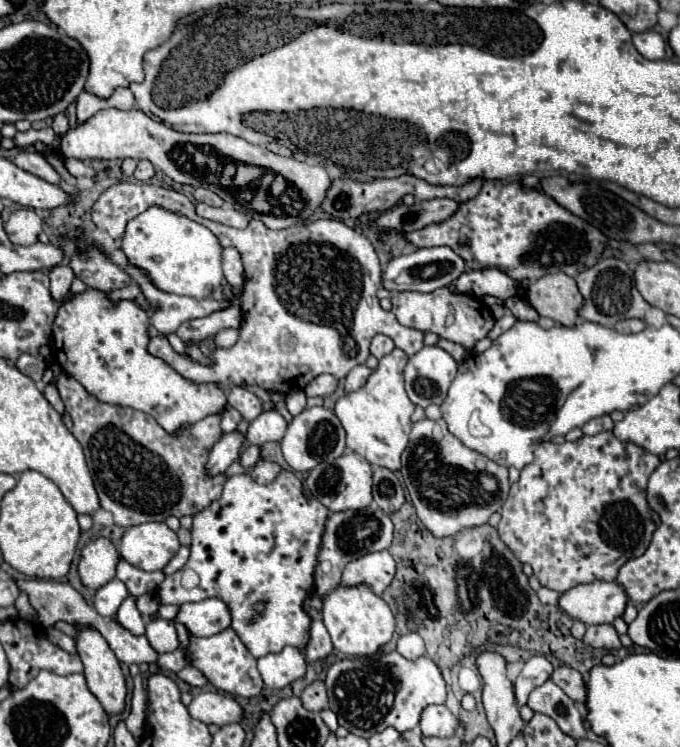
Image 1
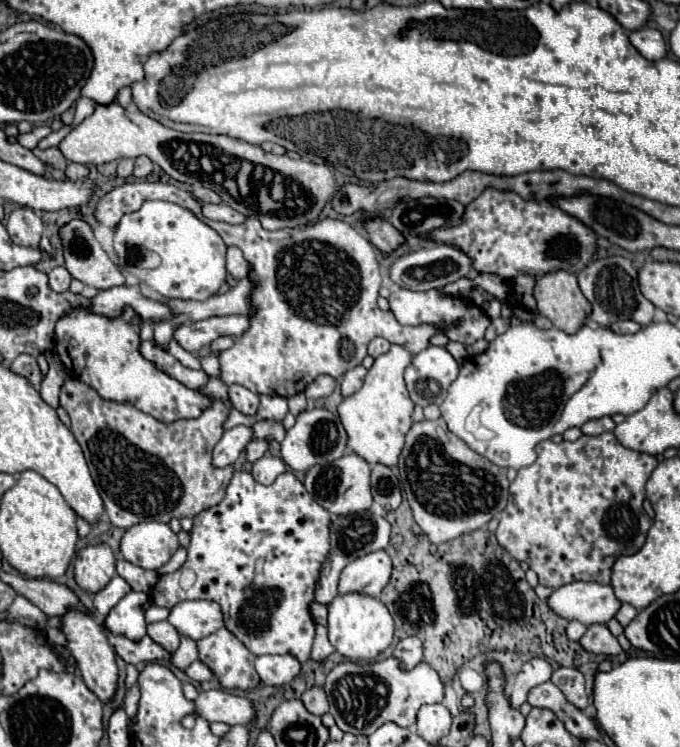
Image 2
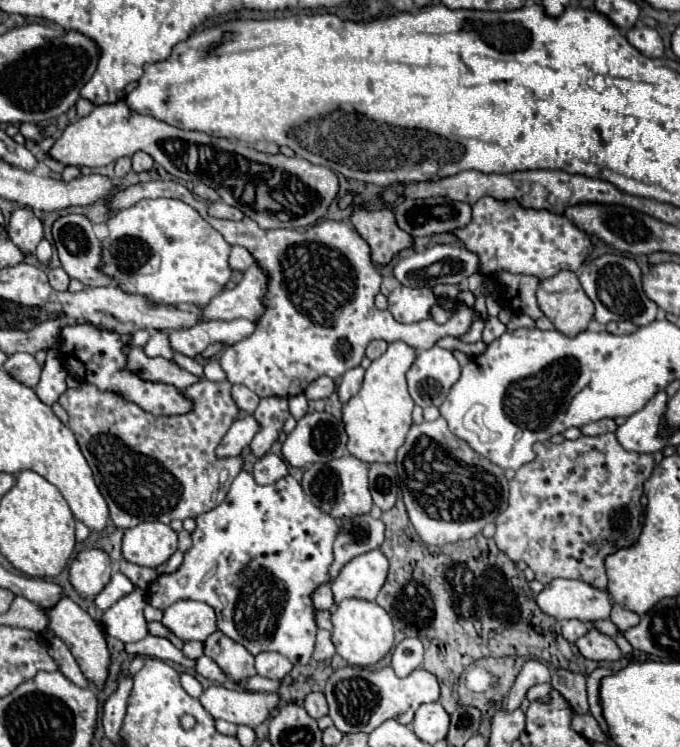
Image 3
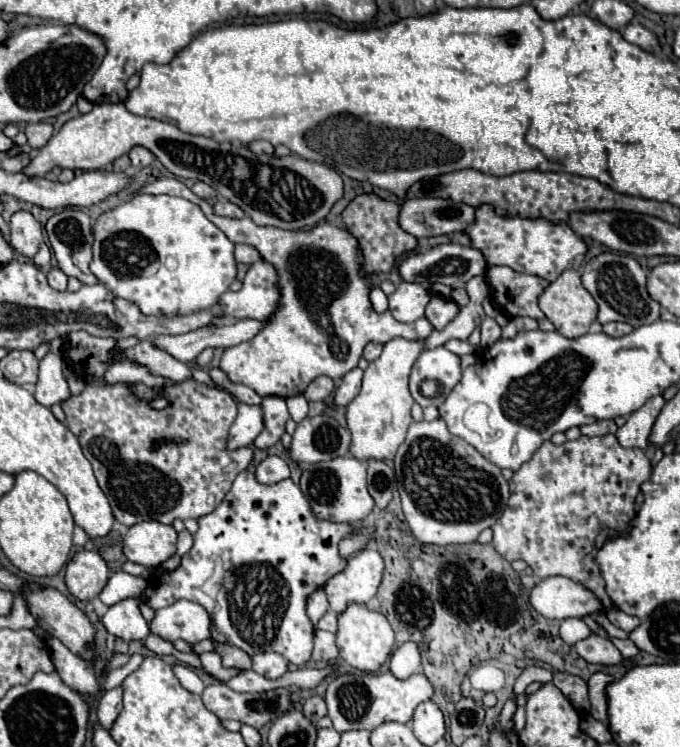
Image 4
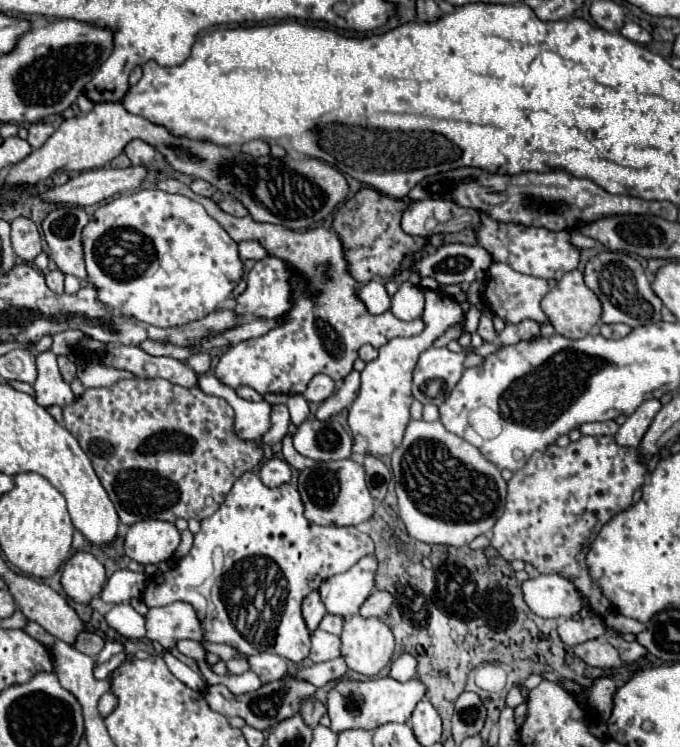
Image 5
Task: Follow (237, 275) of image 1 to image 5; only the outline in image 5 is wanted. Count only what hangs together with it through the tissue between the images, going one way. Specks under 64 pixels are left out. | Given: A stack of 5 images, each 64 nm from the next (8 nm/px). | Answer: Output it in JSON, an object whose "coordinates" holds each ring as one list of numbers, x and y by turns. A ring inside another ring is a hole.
{"coordinates":[[256,240,240,242,240,256,242,256,242,260,248,260,248,258,252,258,252,260,262,260,266,254,268,254,268,252,264,250,264,246,262,246,260,242,256,242]]}

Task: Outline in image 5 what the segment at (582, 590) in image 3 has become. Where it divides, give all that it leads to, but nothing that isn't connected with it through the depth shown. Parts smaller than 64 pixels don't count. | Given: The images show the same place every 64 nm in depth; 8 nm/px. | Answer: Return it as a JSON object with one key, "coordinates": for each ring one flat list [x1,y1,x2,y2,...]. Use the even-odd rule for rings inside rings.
{"coordinates":[[540,574,520,584,524,602,540,618,570,618,582,608,582,594,576,586,558,574]]}

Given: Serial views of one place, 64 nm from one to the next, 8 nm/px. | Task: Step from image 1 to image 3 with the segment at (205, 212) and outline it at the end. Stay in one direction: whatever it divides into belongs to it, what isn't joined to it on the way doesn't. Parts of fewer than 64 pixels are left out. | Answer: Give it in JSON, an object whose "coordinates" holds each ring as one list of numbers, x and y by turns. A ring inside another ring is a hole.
{"coordinates":[[214,202,214,204,210,204,208,206,208,212,210,212,210,216,214,216,214,218,226,218,226,220,242,220,244,218,244,214,238,210,238,208,234,208,234,206,228,206,228,204,224,204,224,202]]}

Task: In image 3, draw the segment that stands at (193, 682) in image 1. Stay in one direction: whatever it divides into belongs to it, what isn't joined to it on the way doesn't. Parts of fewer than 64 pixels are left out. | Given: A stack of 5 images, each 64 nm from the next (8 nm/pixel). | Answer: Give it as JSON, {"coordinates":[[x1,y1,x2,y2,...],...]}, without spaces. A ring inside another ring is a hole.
{"coordinates":[[200,656,198,658,198,664,196,664,196,672,198,674,202,674,204,678,208,678,208,680,214,680,214,682,218,682,218,684,226,684,226,686,230,686,232,682,230,682,230,678,220,670,220,666,210,658,210,656]]}

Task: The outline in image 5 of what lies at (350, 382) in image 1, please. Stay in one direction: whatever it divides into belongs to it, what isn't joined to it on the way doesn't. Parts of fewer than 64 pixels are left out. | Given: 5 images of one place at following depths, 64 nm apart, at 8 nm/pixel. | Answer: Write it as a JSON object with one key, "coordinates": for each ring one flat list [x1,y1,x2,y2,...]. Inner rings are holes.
{"coordinates":[[350,372,346,376,342,388,320,404,320,408,316,410,316,418,318,420,330,420,332,416,336,416,342,410,346,410,356,400,358,388,360,388,360,374,358,372]]}

